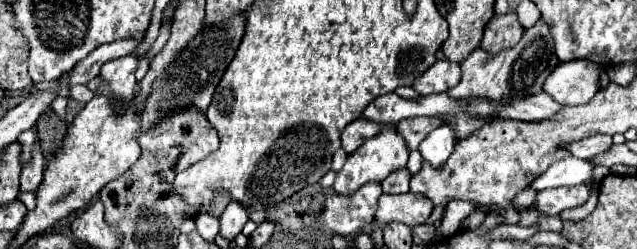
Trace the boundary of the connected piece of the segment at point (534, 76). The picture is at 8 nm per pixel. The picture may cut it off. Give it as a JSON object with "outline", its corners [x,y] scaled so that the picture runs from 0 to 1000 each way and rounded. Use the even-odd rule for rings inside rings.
{"outline":[[[848,72],[835,112],[826,112],[819,161],[804,201],[788,201],[785,217],[772,225],[760,193],[741,201],[741,217],[722,257],[725,321],[719,345],[706,353],[703,378],[713,394],[741,394],[741,386],[763,386],[763,394],[801,394],[801,386],[826,386],[851,369],[851,337],[857,305],[873,273],[876,233],[870,217],[870,169],[854,72]]]}

